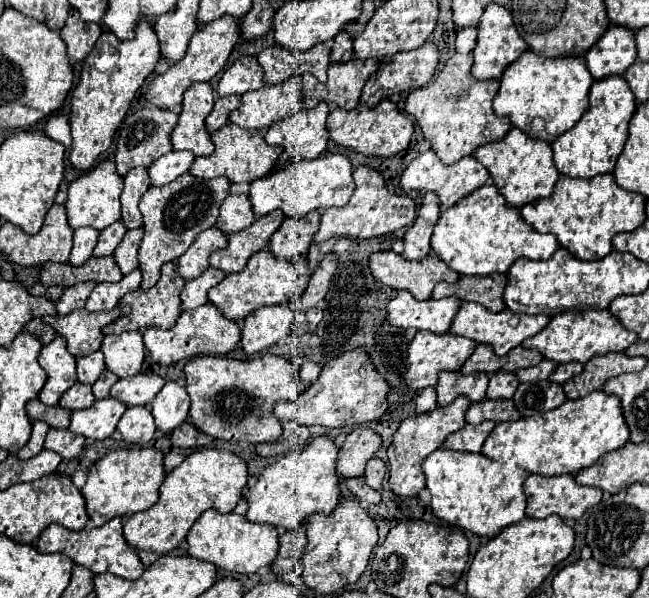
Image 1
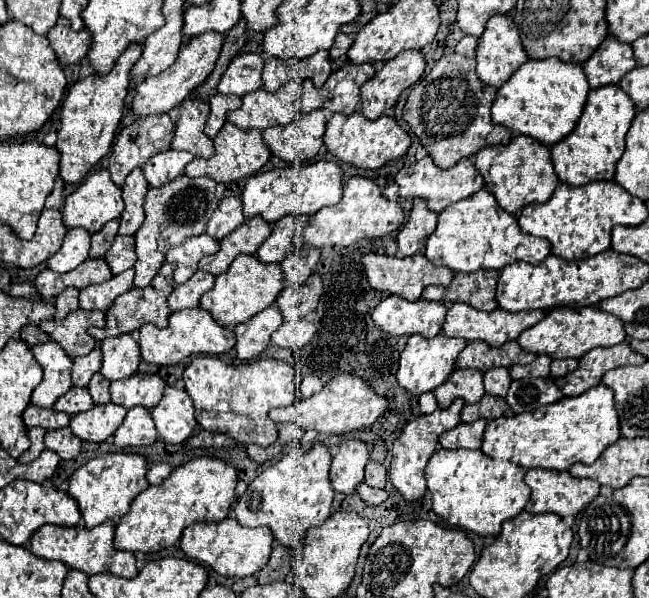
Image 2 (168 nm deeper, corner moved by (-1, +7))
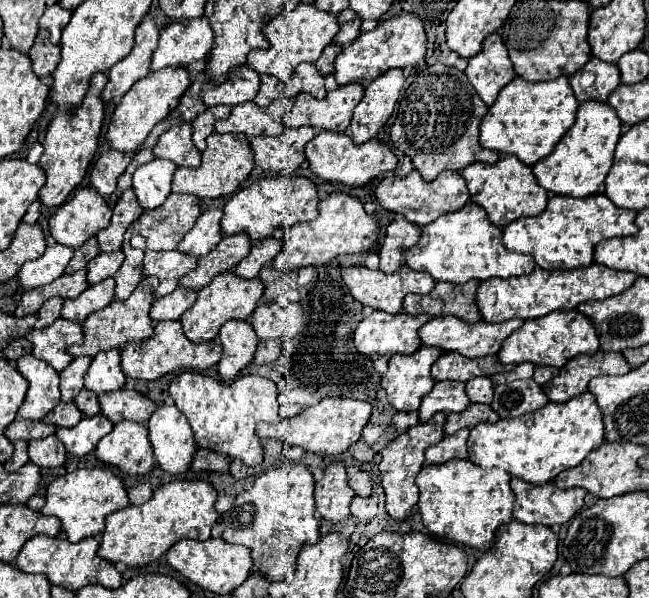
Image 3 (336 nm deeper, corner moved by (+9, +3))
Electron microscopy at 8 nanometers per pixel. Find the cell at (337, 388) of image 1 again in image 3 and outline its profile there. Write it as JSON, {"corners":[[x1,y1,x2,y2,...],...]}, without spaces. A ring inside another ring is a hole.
{"corners":[[325,397,317,405,303,409,299,415,295,415,291,419,281,419,275,425,257,423,257,435,261,439,275,437,289,445,301,445,305,451,311,451,311,453,341,455,359,439,359,433,361,433,363,425,369,421,369,417,371,417,371,405,367,401]]}

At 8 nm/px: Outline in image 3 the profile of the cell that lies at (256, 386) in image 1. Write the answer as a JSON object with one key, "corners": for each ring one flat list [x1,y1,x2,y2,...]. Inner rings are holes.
{"corners":[[183,371,171,381,169,395,187,417,199,447,219,451,231,459,239,457,249,467,263,461,263,445,255,433,255,425,257,421,279,421,279,393,275,381,261,375,243,375,231,383,223,383,197,371]]}

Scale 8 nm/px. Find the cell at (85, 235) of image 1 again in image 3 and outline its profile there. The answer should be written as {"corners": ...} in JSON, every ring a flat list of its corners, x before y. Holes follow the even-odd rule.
{"corners":[[61,243,49,245,39,259,33,259,21,267,17,275,19,283,23,285,23,289,35,289,55,281,57,277,63,275,65,267,73,259,73,253,75,253,73,247,67,247]]}

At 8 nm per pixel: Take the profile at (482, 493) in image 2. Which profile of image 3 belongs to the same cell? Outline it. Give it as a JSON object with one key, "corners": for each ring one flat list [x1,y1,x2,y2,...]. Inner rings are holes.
{"corners":[[451,459,441,465,425,465,415,479,421,495,419,509,423,525,439,539,487,551,493,545,497,527,513,521,515,495,509,481,511,475,505,469,485,469,469,459]]}

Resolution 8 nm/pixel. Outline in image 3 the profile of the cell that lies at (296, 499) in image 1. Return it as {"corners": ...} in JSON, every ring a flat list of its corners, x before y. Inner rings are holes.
{"corners":[[289,463,259,475,253,487,239,493,233,507,221,517,225,525,223,539,251,549,253,571,261,571,269,581,289,581,301,547,319,541,313,489,315,479,305,463]]}

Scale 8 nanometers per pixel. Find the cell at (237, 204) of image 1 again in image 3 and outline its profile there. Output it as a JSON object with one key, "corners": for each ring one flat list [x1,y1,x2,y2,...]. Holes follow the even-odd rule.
{"corners":[[209,209,201,213,195,227,183,237,177,249,183,253,205,257,223,237,221,235,221,217,223,217,221,209]]}

